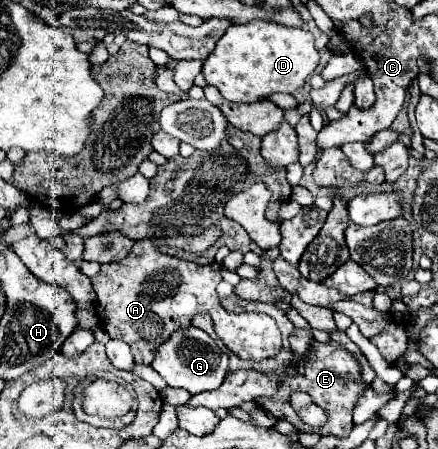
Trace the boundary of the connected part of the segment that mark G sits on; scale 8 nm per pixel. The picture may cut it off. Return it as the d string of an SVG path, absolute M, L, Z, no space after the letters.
M188 327L174 331L174 335L170 335L168 341L158 345L158 351L154 353L154 361L150 363L150 367L156 373L160 373L166 385L182 387L190 395L196 395L202 391L214 391L222 385L220 379L224 379L228 373L228 355L220 349L214 349L214 339L206 331Z

